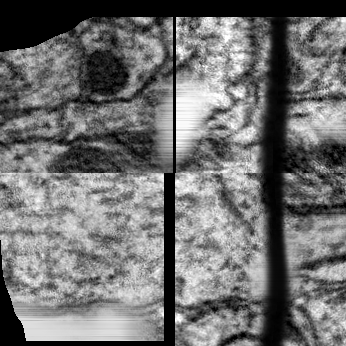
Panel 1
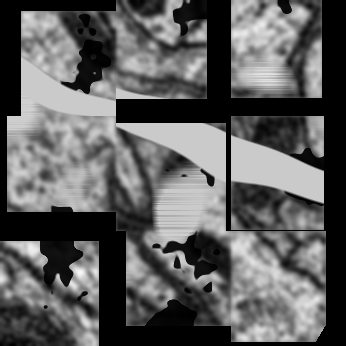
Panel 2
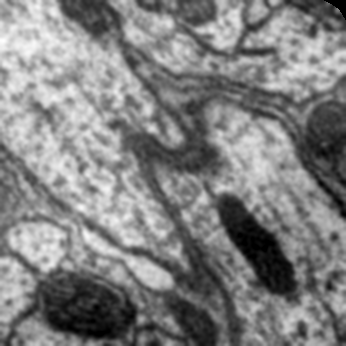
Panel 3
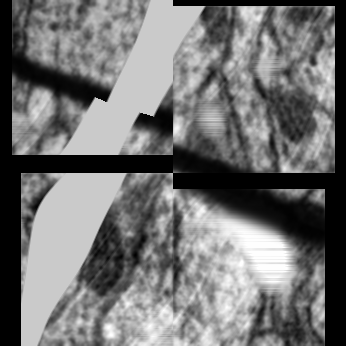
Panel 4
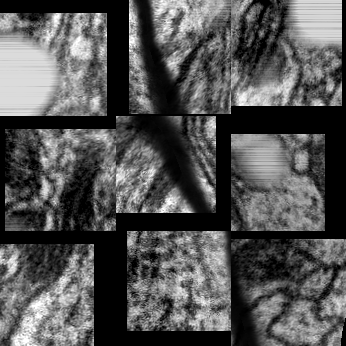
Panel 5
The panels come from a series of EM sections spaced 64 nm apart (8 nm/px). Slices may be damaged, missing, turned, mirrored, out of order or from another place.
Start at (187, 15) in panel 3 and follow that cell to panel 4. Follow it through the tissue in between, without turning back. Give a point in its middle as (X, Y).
(307, 139)

